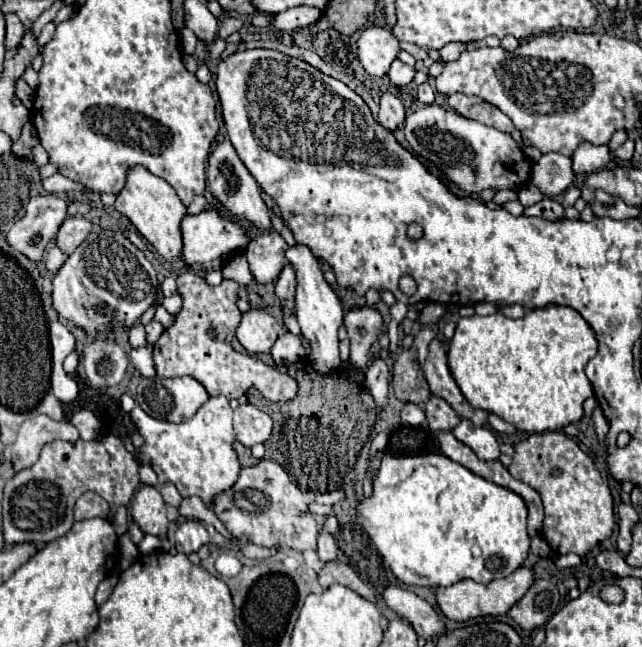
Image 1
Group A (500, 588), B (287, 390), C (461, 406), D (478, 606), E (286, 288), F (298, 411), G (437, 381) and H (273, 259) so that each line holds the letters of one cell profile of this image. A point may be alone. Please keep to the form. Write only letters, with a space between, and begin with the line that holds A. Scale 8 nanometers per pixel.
A D
B
C G
E
F
H

